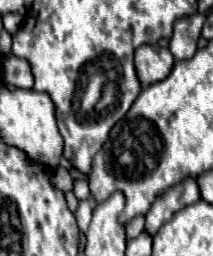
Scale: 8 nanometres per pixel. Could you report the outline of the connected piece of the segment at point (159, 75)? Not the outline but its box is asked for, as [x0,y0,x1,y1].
[134,45,174,87]

